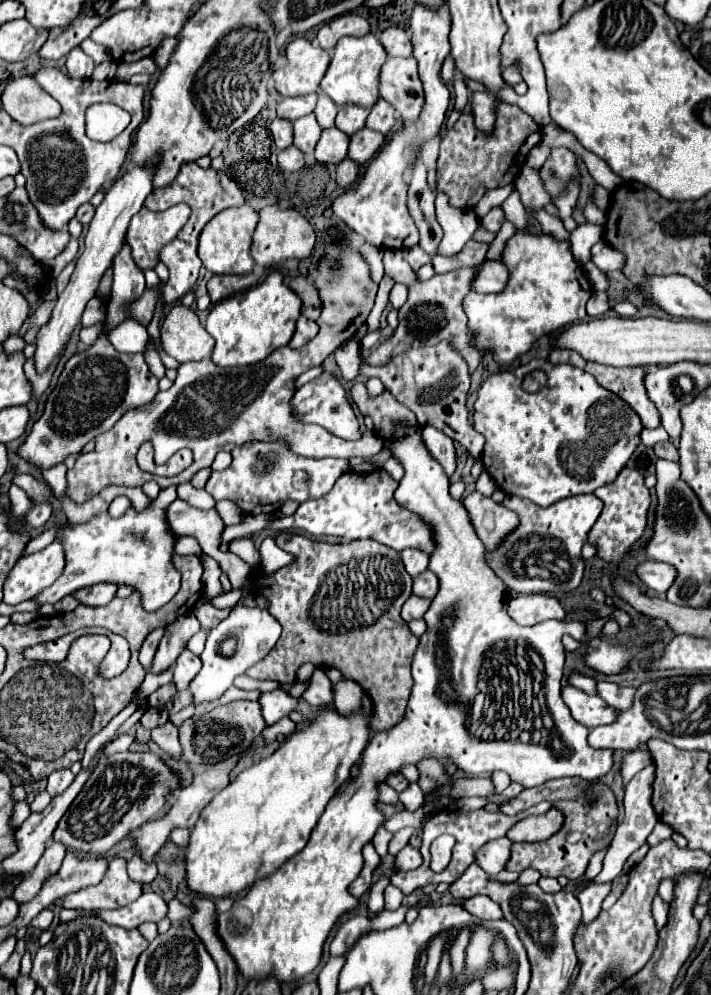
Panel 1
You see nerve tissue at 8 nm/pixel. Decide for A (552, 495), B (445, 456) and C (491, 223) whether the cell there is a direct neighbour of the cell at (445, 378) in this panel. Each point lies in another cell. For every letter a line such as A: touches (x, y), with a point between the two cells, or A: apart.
A: touches (482, 436)
B: touches (440, 430)
C: apart

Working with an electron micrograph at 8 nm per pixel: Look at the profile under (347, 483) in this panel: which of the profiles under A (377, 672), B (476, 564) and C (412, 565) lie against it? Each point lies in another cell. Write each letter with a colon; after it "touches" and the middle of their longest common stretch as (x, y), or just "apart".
A: touches (374, 540)
B: touches (415, 515)
C: touches (415, 548)

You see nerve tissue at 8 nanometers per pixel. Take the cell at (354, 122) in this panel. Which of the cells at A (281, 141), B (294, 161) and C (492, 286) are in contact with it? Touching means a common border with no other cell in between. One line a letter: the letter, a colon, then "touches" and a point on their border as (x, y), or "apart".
A: apart
B: apart
C: apart

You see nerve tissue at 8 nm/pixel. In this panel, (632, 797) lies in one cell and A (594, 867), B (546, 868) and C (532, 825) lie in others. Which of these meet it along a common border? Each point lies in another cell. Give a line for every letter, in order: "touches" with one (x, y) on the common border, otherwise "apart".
A: touches (602, 863)
B: touches (613, 835)
C: apart

